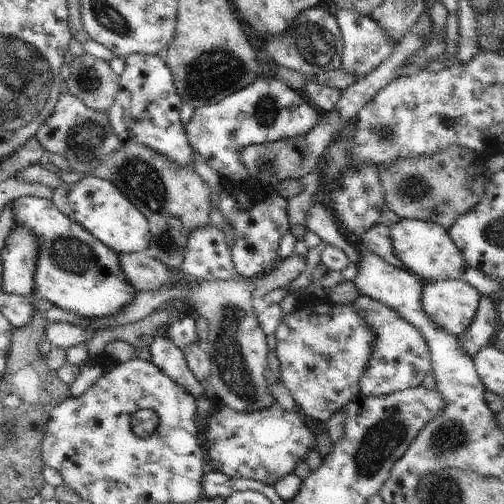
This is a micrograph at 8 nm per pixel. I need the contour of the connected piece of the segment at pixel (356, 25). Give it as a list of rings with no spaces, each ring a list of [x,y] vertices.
[[[348,9],[338,10],[334,14],[337,16],[343,36],[343,53],[341,54],[339,68],[342,68],[353,77],[363,79],[371,72],[374,72],[392,54],[393,48],[396,45],[389,44],[389,39],[379,29],[372,15],[364,17],[358,11]]]

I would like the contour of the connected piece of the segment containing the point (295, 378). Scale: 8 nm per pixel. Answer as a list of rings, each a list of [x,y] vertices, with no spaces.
[[[322,297],[310,298],[308,308],[296,306],[292,314],[279,318],[274,332],[277,338],[275,350],[280,361],[281,381],[307,416],[318,422],[326,422],[335,412],[342,409],[343,405],[358,396],[359,380],[371,357],[377,334],[366,319],[363,323],[361,316],[353,309],[353,304],[340,305],[328,300],[324,314]]]

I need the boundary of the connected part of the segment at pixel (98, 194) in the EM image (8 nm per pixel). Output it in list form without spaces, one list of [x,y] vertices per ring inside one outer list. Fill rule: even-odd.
[[[84,177],[75,184],[64,184],[54,190],[51,201],[56,208],[76,224],[82,225],[102,244],[112,247],[117,254],[145,251],[151,232],[146,217],[111,183],[98,177]]]

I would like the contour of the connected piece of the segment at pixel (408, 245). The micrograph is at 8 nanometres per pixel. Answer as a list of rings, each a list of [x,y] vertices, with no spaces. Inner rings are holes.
[[[400,219],[392,228],[389,228],[392,239],[393,252],[398,260],[402,261],[406,270],[414,275],[420,275],[428,280],[456,279],[466,281],[472,288],[475,288],[481,295],[493,294],[494,284],[488,280],[488,276],[479,270],[472,268],[462,256],[460,249],[448,236],[448,231],[439,224],[420,219]]]

